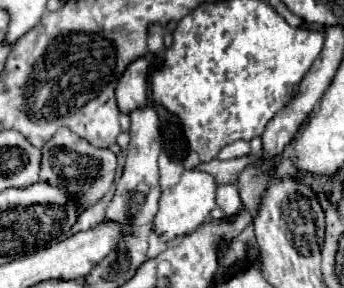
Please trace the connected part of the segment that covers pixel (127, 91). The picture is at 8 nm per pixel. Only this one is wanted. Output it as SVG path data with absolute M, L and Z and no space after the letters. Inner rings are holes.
M146 56L134 60L116 86L116 100L120 112L130 114L132 110L147 104L148 76L150 76L150 62Z

